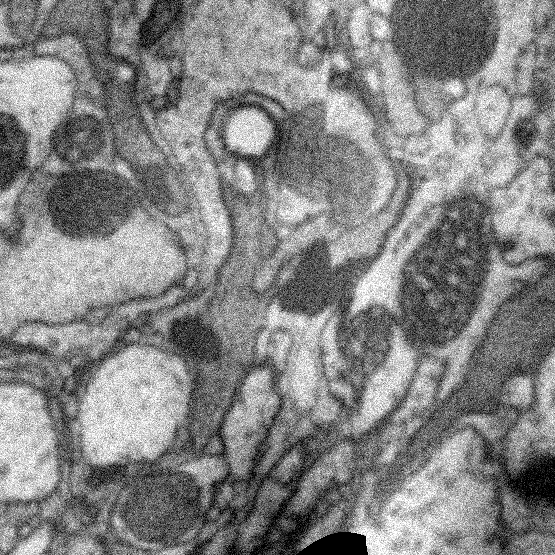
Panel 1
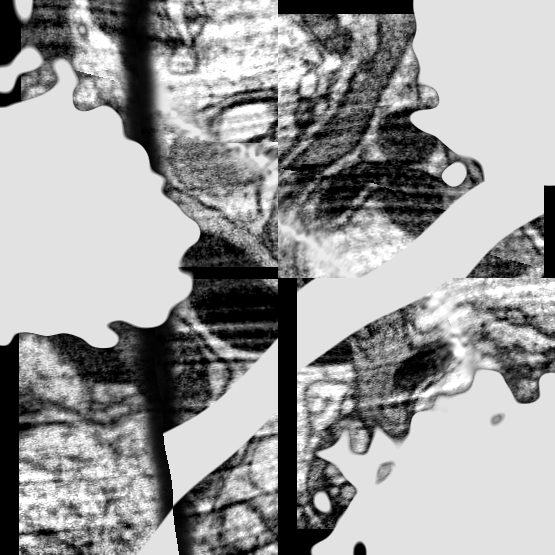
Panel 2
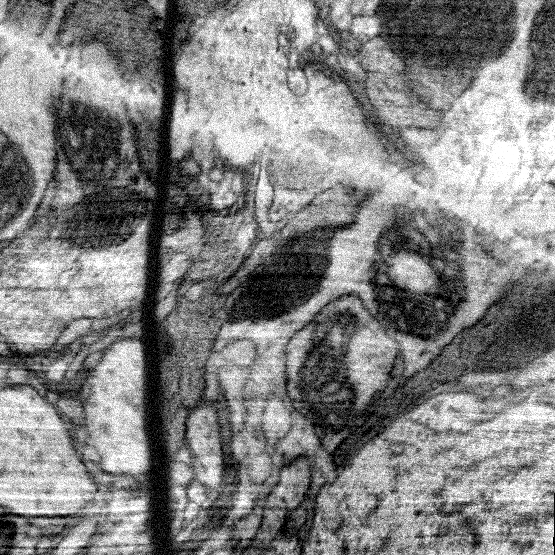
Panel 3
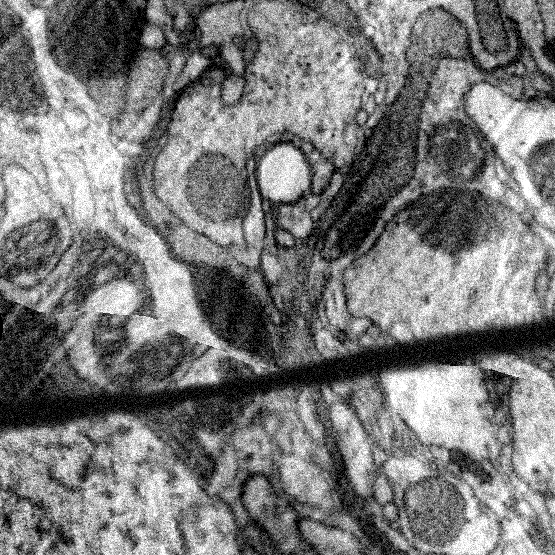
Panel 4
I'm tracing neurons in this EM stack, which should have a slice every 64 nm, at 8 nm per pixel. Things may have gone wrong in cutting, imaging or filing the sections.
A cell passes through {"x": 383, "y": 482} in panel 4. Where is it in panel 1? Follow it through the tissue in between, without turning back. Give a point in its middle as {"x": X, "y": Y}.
{"x": 224, "y": 492}

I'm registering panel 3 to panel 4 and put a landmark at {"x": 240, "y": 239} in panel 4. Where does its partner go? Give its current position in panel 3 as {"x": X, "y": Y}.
{"x": 279, "y": 205}

